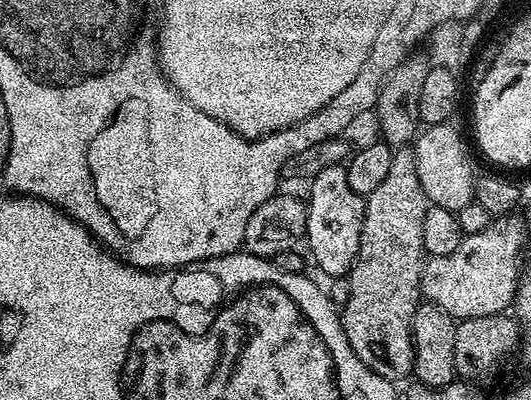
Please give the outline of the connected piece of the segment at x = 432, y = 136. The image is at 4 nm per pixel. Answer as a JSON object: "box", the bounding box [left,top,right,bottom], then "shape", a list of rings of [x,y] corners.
{"box":[413,122,477,214],"shape":[[[448,122],[424,127],[413,141],[413,151],[417,162],[417,178],[421,178],[421,190],[425,190],[428,201],[434,207],[458,214],[461,206],[475,199],[477,169],[471,165],[471,156],[467,153],[462,134],[453,125]]]}

